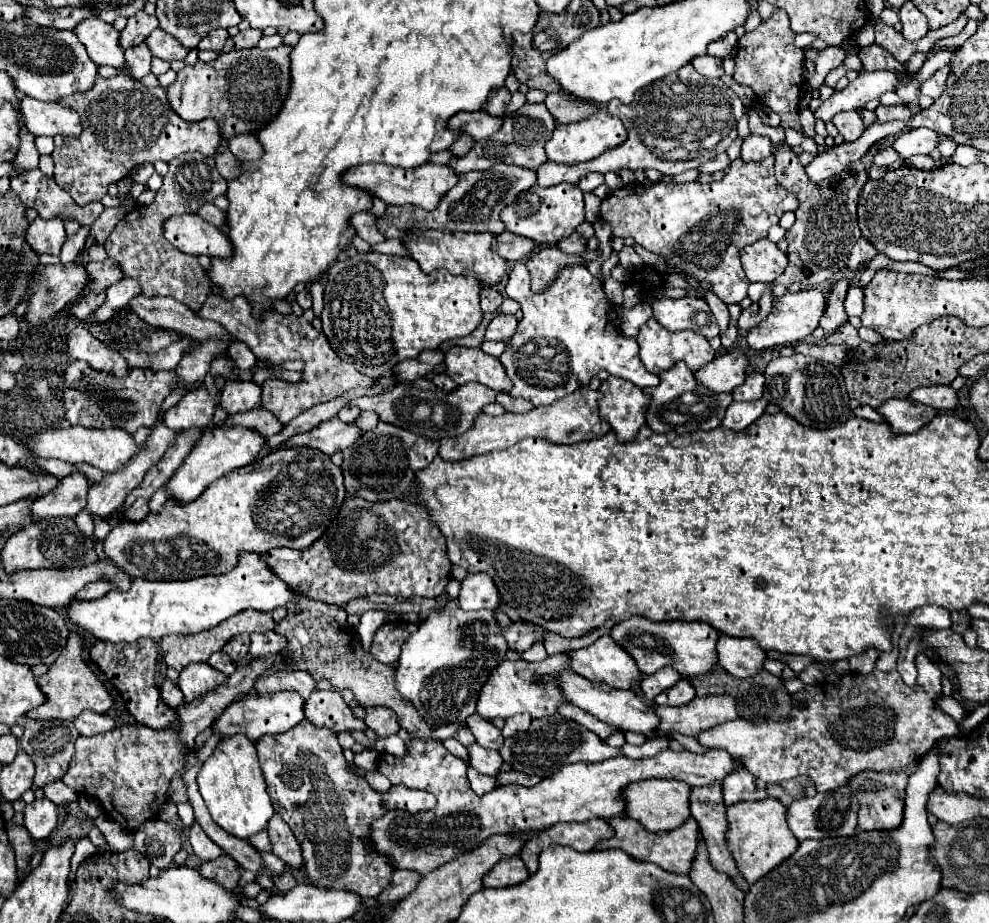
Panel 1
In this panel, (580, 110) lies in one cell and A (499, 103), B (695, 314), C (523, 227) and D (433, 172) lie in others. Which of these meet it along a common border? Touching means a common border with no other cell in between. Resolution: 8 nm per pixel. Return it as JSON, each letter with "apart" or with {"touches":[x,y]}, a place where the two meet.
{"A":"apart","B":"apart","C":"apart","D":"apart"}

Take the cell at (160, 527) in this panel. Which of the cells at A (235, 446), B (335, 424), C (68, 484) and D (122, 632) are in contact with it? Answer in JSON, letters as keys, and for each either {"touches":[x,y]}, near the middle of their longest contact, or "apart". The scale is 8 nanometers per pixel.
{"A":{"touches":[212,483]},"B":{"touches":[308,446]},"C":"apart","D":{"touches":[201,575]}}

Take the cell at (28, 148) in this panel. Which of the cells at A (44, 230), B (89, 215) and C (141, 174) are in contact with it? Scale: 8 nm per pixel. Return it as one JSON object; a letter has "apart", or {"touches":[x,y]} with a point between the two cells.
{"A":"apart","B":{"touches":[27,169]},"C":"apart"}

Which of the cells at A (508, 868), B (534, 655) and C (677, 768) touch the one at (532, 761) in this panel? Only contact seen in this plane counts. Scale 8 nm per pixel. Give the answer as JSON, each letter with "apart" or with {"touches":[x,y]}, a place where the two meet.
{"A":"apart","B":"apart","C":{"touches":[581,762]}}

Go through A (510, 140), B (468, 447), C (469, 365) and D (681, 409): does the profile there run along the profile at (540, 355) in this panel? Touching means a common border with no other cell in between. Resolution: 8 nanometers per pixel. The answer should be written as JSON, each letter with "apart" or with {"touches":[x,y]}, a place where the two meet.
{"A":"apart","B":{"touches":[561,397]},"C":{"touches":[506,374]},"D":{"touches":[655,385]}}

